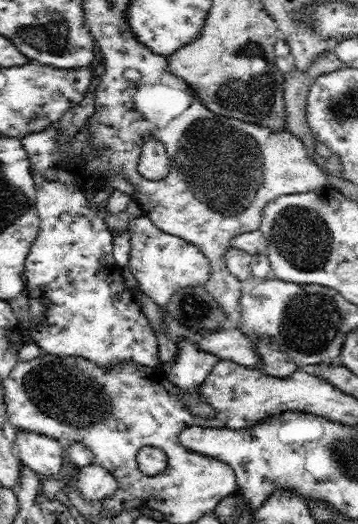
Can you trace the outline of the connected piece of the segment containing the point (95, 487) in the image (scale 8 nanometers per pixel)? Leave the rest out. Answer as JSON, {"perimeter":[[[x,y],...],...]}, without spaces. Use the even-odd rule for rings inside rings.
{"perimeter":[[[91,464],[77,469],[74,485],[85,499],[103,501],[118,492],[119,482],[108,469]]]}

